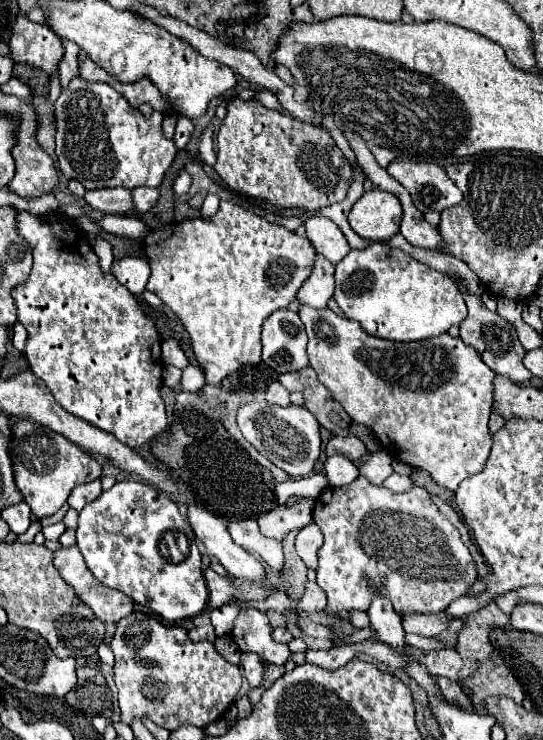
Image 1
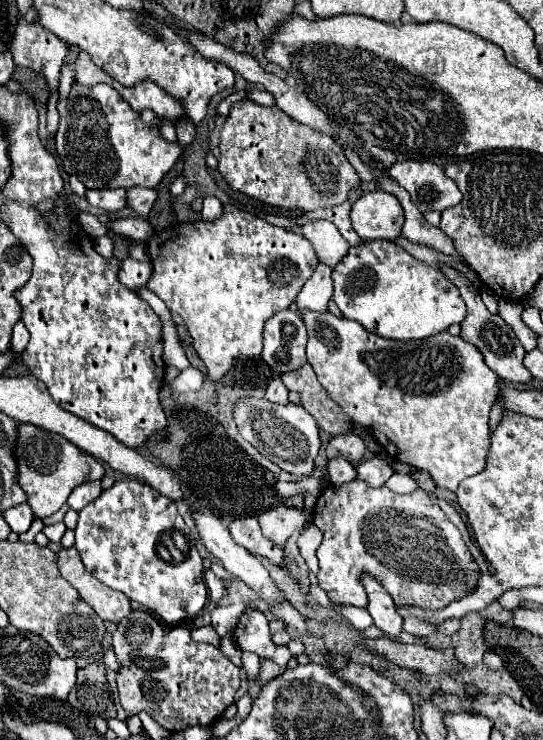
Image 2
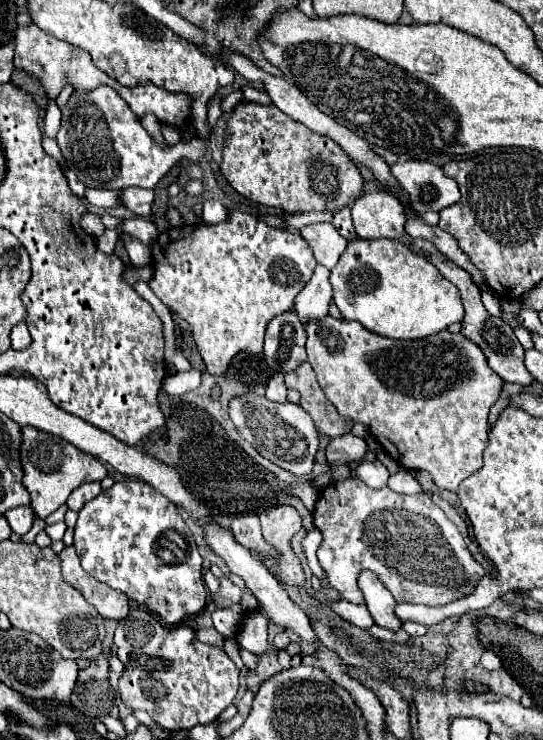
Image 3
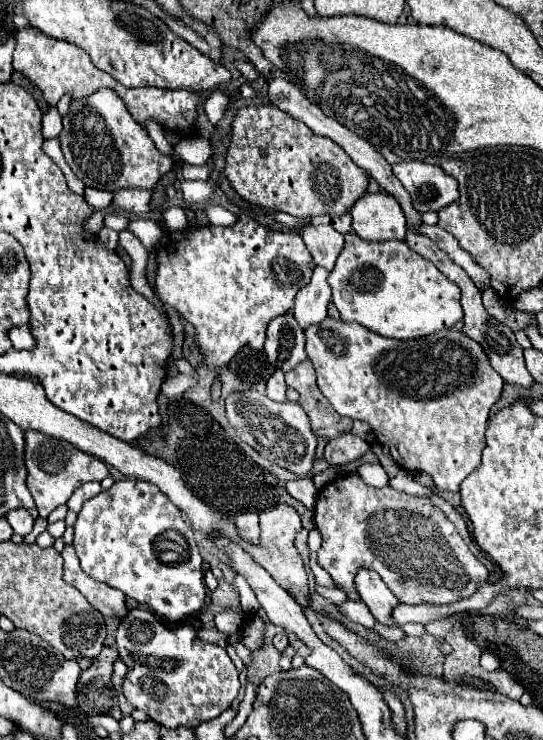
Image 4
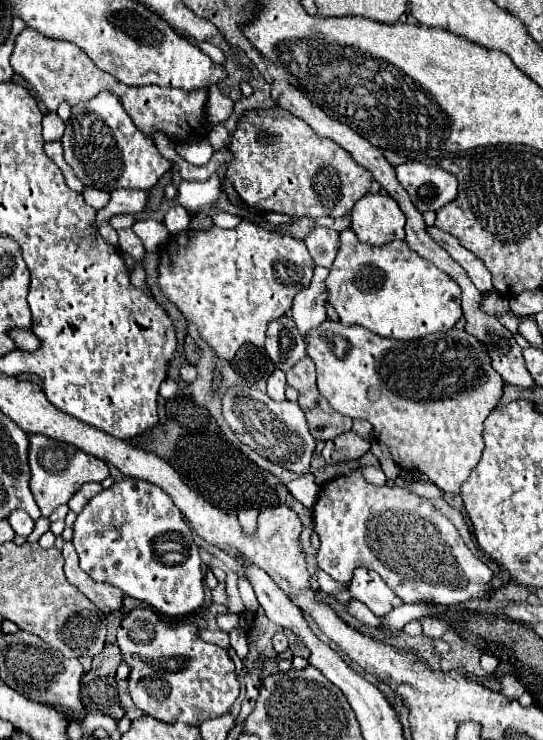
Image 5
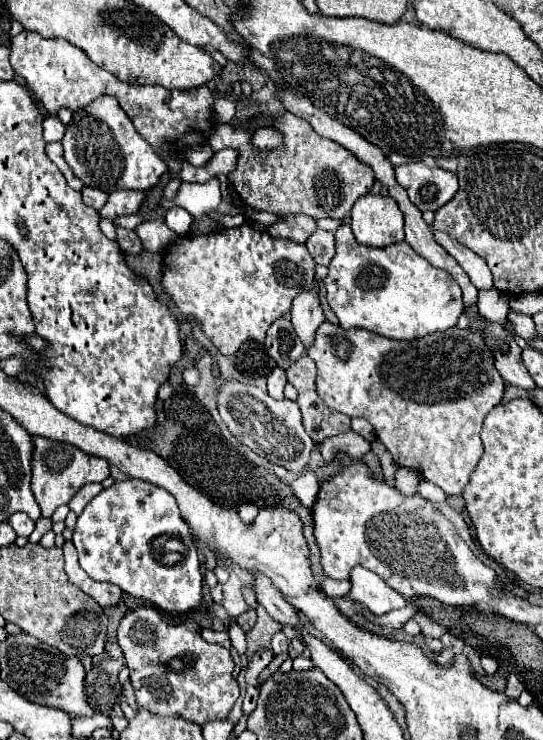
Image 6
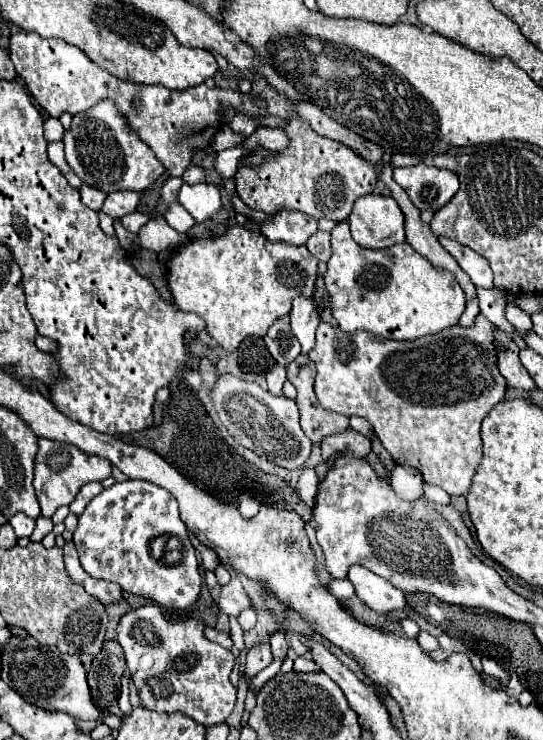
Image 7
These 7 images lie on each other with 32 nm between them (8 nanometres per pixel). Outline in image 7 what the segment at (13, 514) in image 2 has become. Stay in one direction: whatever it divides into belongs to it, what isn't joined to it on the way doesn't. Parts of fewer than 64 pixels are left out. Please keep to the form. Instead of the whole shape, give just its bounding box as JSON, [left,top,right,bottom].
[10,512,34,538]

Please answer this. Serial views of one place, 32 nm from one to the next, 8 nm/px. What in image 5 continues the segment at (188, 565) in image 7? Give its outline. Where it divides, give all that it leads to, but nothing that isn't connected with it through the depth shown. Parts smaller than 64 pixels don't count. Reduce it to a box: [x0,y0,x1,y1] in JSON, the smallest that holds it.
[72,478,204,616]

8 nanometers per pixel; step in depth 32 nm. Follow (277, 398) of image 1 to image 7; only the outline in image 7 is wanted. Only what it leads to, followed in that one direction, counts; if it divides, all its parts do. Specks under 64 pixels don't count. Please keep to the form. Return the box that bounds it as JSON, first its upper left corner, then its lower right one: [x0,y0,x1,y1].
[266,364,286,396]

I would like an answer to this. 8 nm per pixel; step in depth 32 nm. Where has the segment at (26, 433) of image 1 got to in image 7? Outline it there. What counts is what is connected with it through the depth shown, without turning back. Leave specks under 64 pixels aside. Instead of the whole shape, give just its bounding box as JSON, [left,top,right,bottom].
[34,438,112,518]

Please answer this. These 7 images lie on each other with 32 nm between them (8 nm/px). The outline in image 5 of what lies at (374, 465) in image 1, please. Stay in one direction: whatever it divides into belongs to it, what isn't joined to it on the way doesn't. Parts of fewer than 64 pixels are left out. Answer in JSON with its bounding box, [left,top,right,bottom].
[364,466,386,484]

